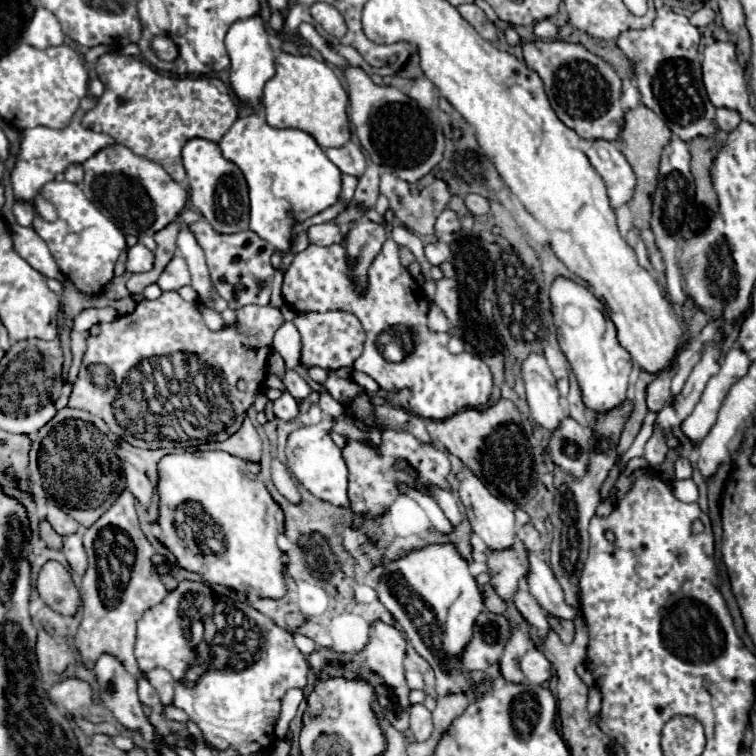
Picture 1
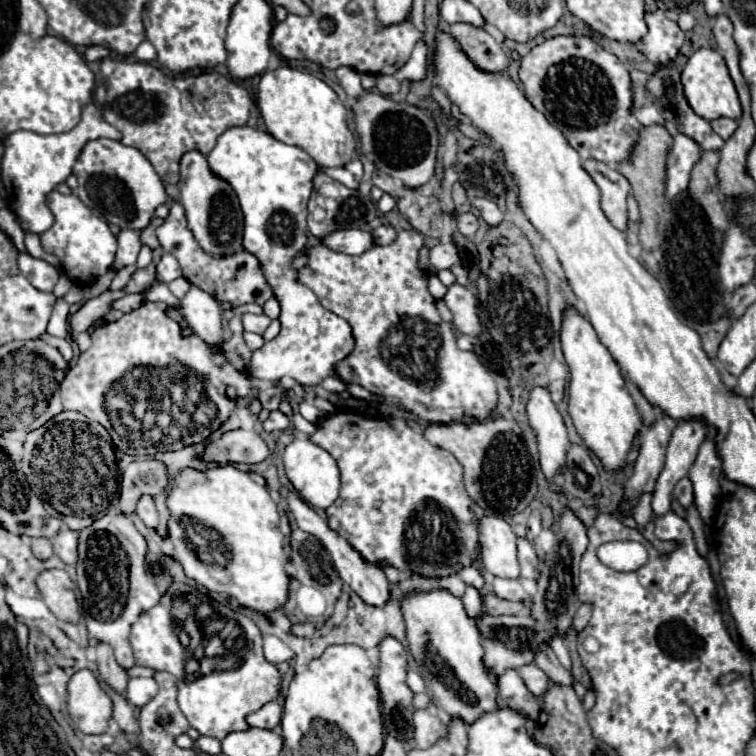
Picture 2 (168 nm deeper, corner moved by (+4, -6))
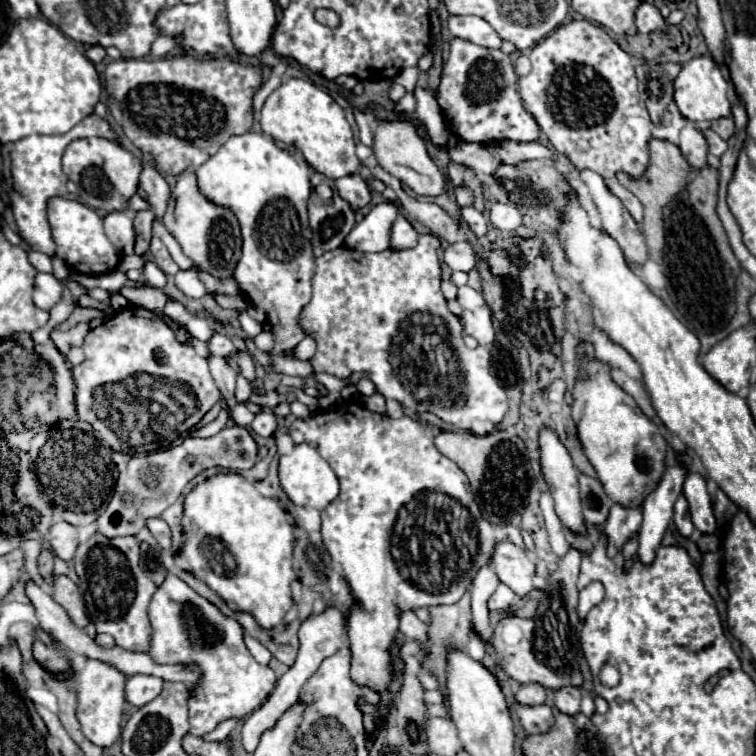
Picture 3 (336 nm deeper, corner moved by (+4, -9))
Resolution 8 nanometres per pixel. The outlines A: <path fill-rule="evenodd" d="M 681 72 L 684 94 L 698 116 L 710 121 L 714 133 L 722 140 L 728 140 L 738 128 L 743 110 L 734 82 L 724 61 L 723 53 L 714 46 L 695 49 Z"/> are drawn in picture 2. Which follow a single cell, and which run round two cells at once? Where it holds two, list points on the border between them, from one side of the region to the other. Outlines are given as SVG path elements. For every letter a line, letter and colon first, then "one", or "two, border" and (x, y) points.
A: two, border (710, 121), (720, 116), (729, 117), (737, 121)

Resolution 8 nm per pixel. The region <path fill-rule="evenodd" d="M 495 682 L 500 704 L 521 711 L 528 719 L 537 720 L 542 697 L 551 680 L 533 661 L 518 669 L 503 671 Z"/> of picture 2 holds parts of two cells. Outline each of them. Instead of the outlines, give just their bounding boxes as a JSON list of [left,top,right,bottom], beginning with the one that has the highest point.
[[517,661,551,698],[495,668,542,720]]

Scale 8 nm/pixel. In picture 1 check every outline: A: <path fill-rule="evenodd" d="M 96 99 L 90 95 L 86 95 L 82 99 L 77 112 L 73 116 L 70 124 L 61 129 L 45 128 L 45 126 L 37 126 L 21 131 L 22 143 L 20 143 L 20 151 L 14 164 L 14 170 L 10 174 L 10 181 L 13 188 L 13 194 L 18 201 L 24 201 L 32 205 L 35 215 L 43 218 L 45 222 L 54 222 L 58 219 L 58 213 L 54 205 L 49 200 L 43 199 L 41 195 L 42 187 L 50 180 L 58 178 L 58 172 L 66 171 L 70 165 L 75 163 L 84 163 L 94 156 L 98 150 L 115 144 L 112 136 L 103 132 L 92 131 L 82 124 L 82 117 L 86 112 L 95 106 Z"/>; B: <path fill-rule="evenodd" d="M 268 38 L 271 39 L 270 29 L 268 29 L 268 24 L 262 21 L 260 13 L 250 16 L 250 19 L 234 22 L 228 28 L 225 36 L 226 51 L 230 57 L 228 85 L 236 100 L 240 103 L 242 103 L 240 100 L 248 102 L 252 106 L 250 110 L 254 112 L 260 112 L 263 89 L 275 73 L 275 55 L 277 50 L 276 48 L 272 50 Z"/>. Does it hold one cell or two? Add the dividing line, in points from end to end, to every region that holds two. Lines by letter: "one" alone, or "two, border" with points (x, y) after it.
A: one
B: one

